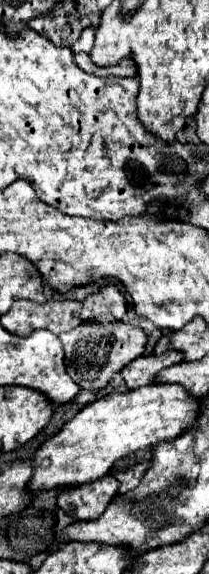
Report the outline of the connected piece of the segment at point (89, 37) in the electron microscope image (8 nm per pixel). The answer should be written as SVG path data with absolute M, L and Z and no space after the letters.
M87 29L85 33L81 33L81 37L79 37L79 41L71 47L73 49L73 53L81 53L81 51L85 51L85 53L89 53L91 51L91 47L93 47L93 29Z

